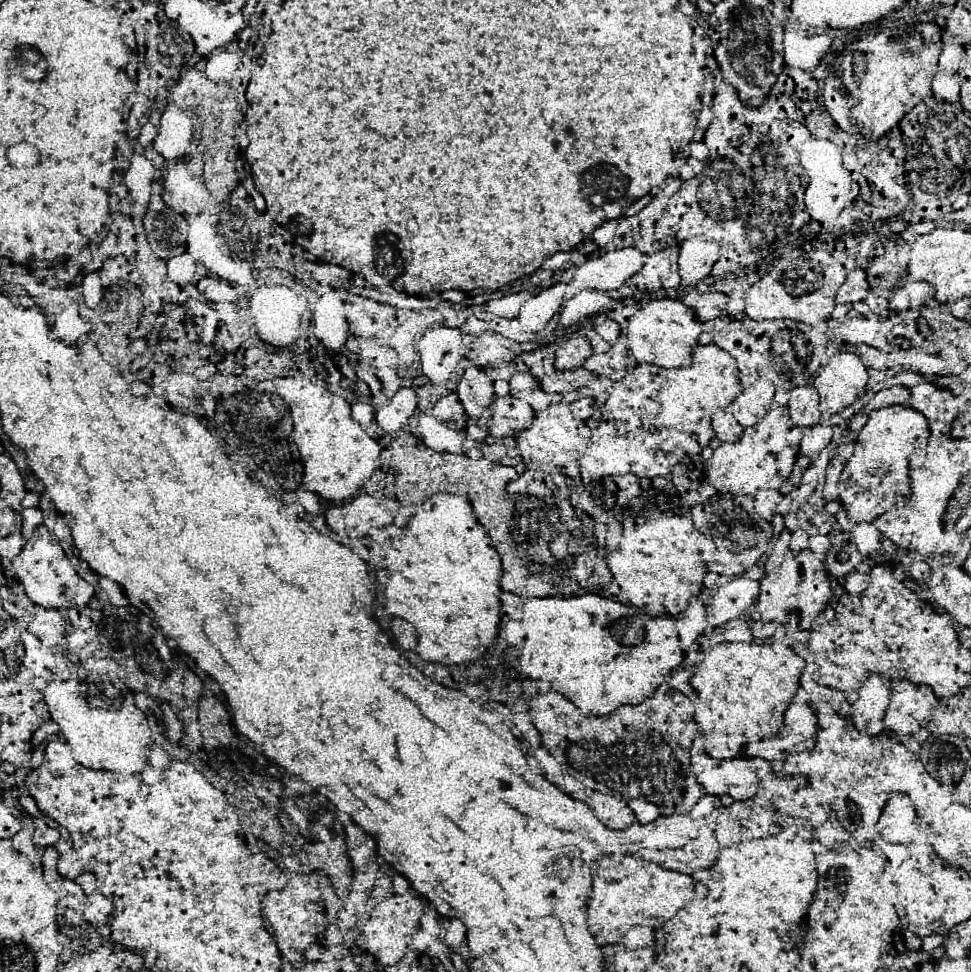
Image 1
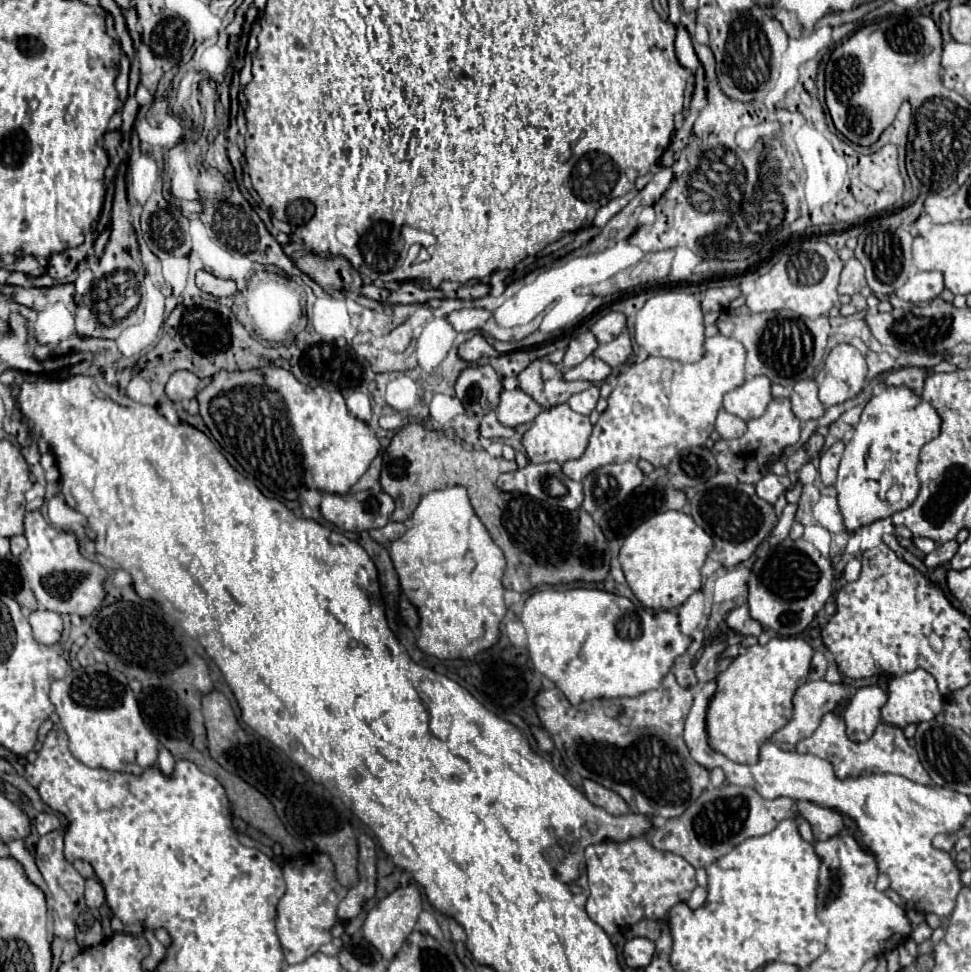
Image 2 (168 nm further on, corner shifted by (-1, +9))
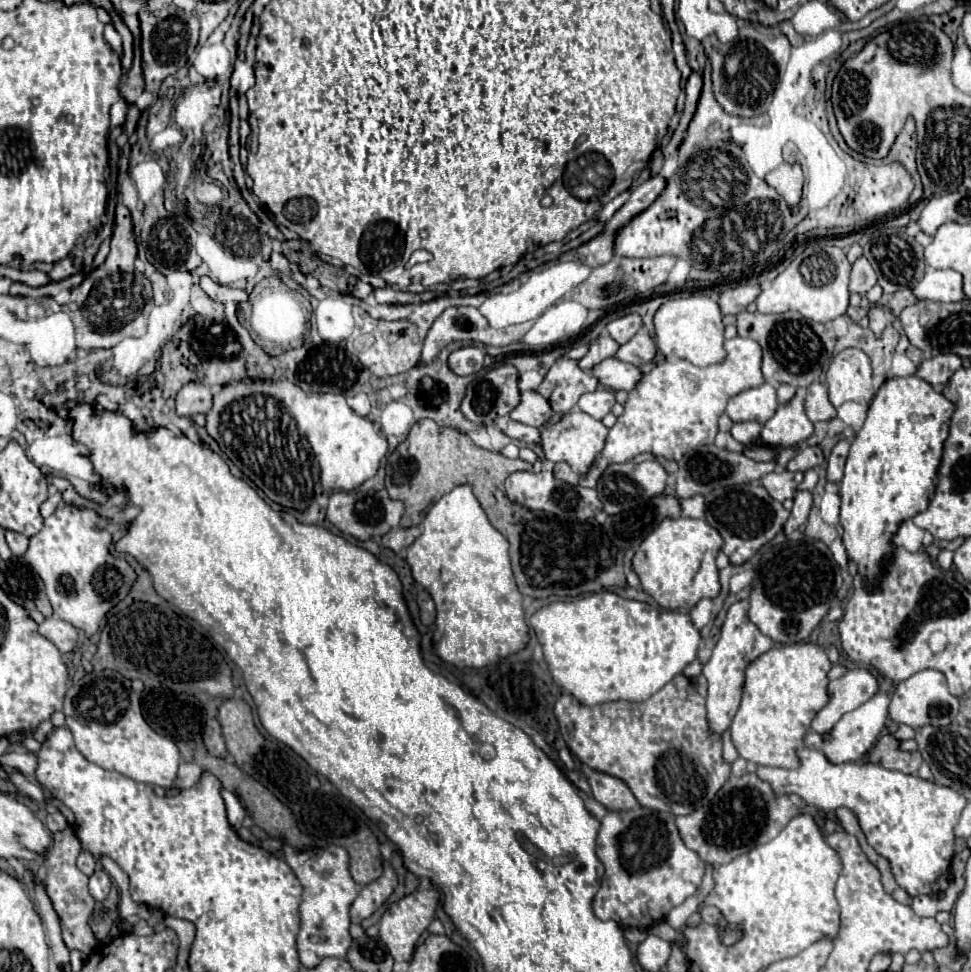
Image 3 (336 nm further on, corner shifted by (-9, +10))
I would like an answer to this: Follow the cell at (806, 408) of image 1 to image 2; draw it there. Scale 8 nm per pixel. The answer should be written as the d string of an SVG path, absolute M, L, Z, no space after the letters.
M805 379L805 381L799 381L795 385L791 405L793 405L793 413L801 421L817 419L825 413L825 407L817 397L817 383L813 379Z

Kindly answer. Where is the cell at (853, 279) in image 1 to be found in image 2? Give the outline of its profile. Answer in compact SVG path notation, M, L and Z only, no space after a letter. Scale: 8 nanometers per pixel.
M853 257L845 263L843 267L843 273L841 273L841 283L839 283L839 293L847 293L847 295L853 295L853 293L859 293L863 287L865 287L865 271L863 271L863 265Z

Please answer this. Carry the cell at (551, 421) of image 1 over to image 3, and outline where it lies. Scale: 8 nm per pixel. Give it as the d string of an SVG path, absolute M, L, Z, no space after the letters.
M571 410L567 414L563 414L563 418L559 422L547 426L541 432L541 446L543 446L545 460L567 462L575 472L583 474L593 464L597 452L601 452L601 448L605 444L605 436L607 436L607 428L603 422L591 418L589 414L585 414L581 410Z

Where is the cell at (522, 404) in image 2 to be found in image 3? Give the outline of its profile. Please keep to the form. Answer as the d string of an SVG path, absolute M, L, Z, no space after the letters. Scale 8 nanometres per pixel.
M521 392L521 402L517 408L511 410L511 418L517 420L517 422L523 422L527 426L543 426L549 418L551 418L551 408L549 408L549 402L537 394L537 392Z

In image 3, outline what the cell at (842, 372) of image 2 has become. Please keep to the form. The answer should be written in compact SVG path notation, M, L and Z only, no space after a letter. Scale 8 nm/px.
M845 348L839 352L827 370L829 400L839 408L847 400L867 402L873 398L871 360L859 348Z

